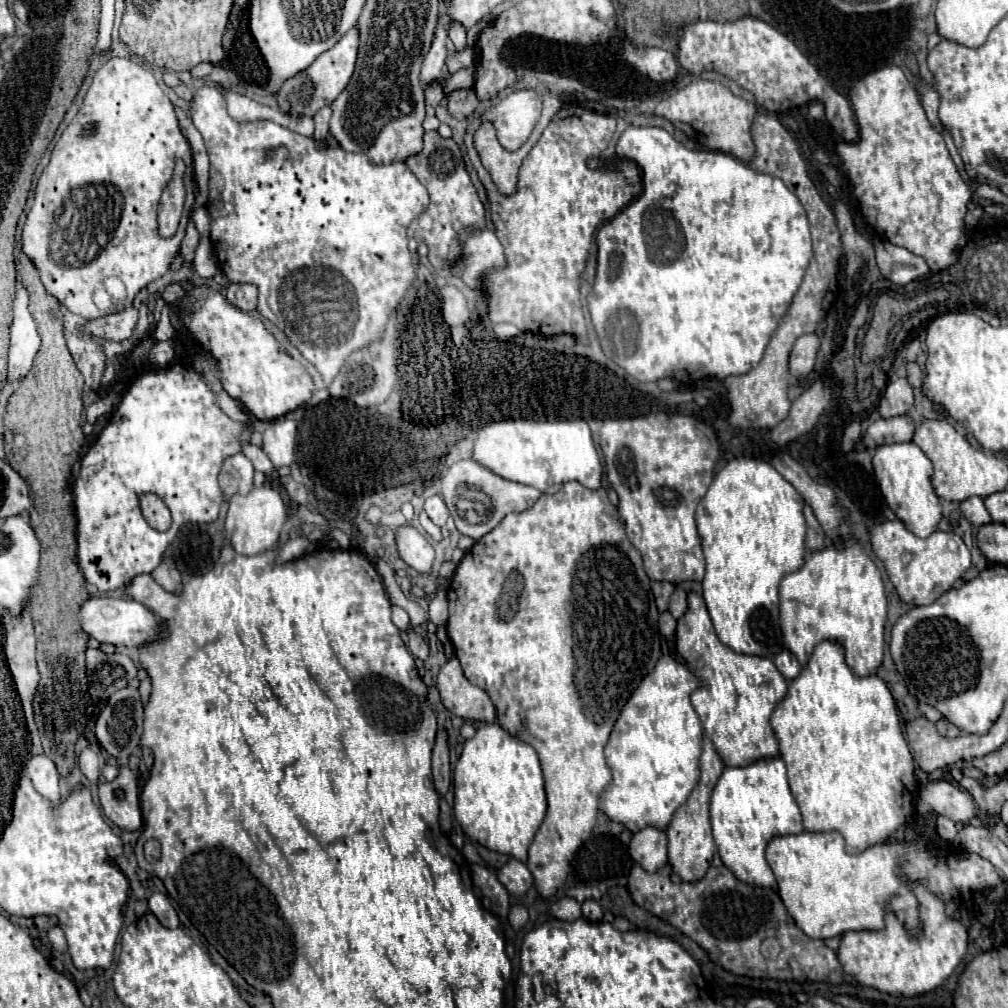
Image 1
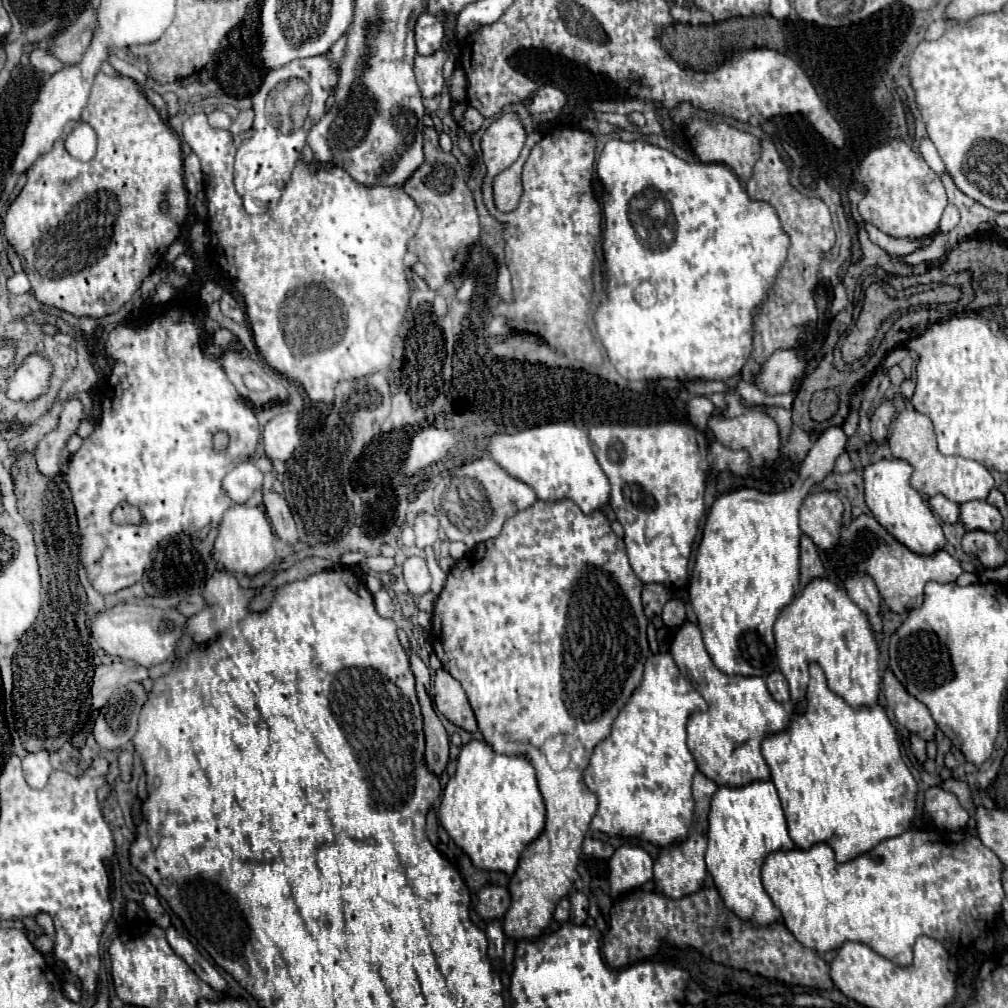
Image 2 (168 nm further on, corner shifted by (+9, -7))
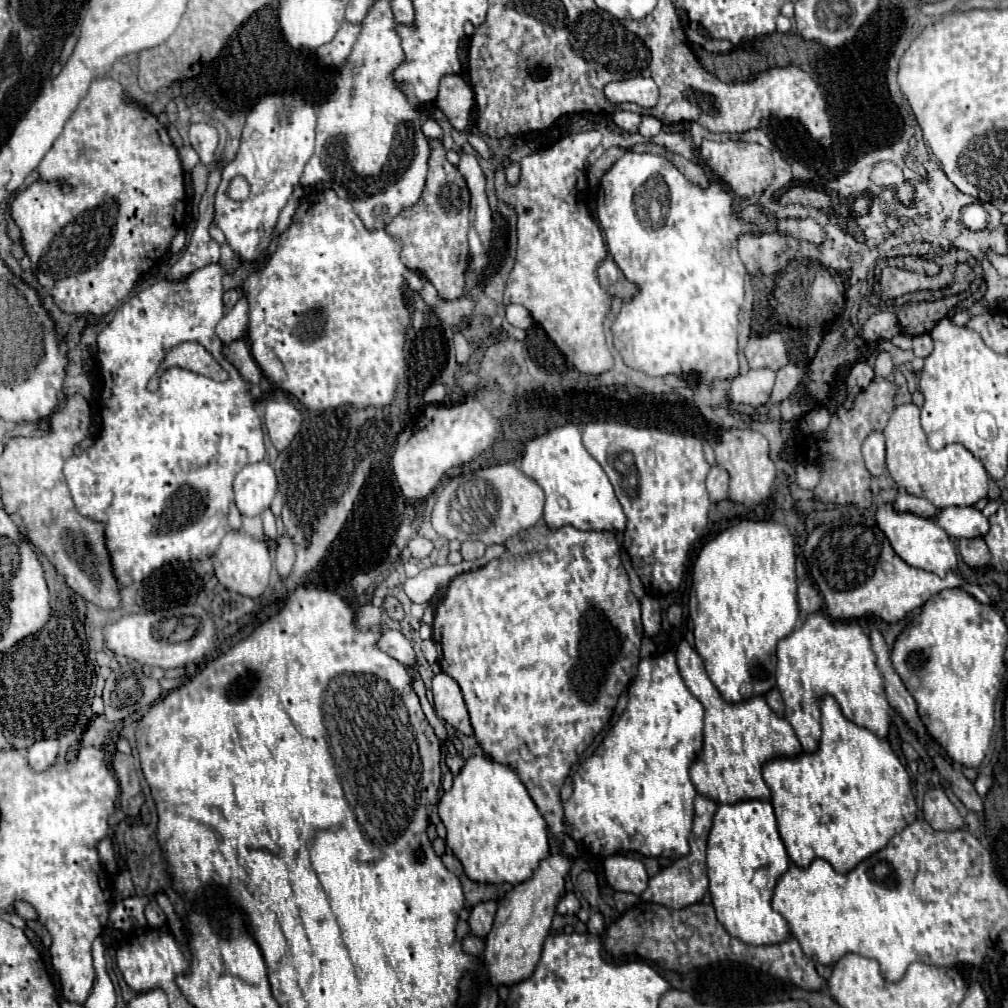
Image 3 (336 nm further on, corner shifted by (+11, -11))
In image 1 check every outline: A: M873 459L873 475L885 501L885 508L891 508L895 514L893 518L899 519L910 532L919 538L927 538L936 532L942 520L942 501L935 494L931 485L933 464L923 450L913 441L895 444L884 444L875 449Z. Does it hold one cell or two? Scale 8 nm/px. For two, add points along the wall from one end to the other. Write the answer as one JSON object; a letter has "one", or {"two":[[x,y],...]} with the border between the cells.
{"A":"one"}

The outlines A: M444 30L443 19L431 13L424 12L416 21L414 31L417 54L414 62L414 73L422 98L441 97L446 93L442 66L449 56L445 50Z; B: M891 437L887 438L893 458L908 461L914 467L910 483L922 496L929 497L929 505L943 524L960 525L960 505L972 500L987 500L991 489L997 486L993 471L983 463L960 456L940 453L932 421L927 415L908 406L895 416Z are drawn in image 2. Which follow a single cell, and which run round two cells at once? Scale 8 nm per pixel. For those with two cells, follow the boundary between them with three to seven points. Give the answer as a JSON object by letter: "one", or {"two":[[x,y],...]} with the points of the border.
{"A":{"two":[[444,47],[428,56],[416,54]]},"B":{"two":[[930,498],[938,493],[943,494],[959,505]]}}

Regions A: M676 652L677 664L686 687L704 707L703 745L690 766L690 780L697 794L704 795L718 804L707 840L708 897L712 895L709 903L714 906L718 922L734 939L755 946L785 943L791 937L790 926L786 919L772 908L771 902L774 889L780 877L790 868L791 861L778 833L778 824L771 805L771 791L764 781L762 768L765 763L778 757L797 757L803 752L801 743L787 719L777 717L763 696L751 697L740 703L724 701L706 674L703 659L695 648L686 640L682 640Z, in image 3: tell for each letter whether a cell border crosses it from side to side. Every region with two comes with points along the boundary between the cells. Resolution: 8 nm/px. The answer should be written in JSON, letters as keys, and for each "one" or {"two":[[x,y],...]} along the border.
{"A":{"two":[[770,802],[751,798],[733,803],[718,804]]}}

